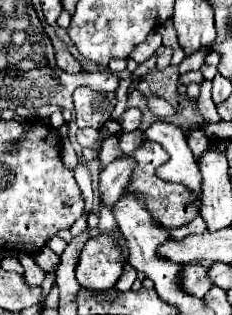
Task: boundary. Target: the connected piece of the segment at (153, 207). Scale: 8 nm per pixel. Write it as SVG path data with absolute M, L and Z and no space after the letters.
M146 141L130 157L136 159L136 169L132 171L130 183L126 185L124 191L138 195L146 203L146 209L150 211L150 215L154 219L158 219L164 227L182 227L182 225L190 223L200 213L200 205L194 207L194 199L190 199L190 191L186 191L186 187L182 187L180 183L178 185L176 183L166 183L166 181L162 181L162 179L156 177L156 169L162 163L166 163L166 159L168 159L166 151L158 143Z

